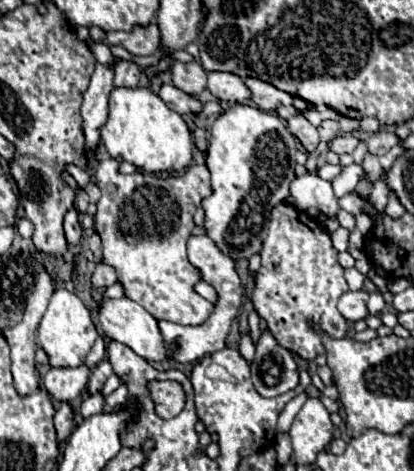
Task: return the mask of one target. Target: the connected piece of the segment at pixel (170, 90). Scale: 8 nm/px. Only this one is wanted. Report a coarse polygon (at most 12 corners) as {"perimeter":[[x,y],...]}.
{"perimeter":[[163,85],[159,97],[179,115],[199,115],[203,103],[173,85]]}

